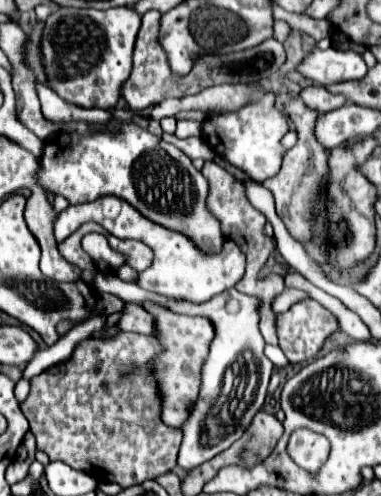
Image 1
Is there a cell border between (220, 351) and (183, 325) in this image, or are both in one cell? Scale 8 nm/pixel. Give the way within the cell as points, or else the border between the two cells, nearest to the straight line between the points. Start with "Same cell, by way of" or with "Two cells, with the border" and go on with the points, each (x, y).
Two cells, with the border (164, 306), (167, 310), (177, 314), (208, 318), (211, 324), (213, 324), (215, 337), (211, 342), (210, 352), (202, 372)

